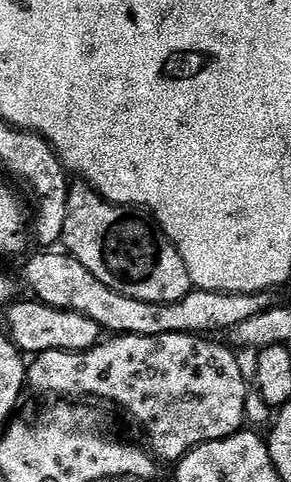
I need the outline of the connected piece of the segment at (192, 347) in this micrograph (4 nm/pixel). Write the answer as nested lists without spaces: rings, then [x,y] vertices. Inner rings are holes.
[[[191,333],[112,335],[86,351],[46,351],[35,354],[27,366],[26,381],[40,393],[53,393],[56,399],[95,399],[97,402],[109,401],[117,405],[126,416],[133,417],[144,428],[144,437],[148,440],[146,445],[153,457],[161,462],[178,463],[194,447],[226,439],[245,428],[250,381],[244,378],[244,369],[235,357],[237,354],[225,345],[219,345],[216,339]]]

